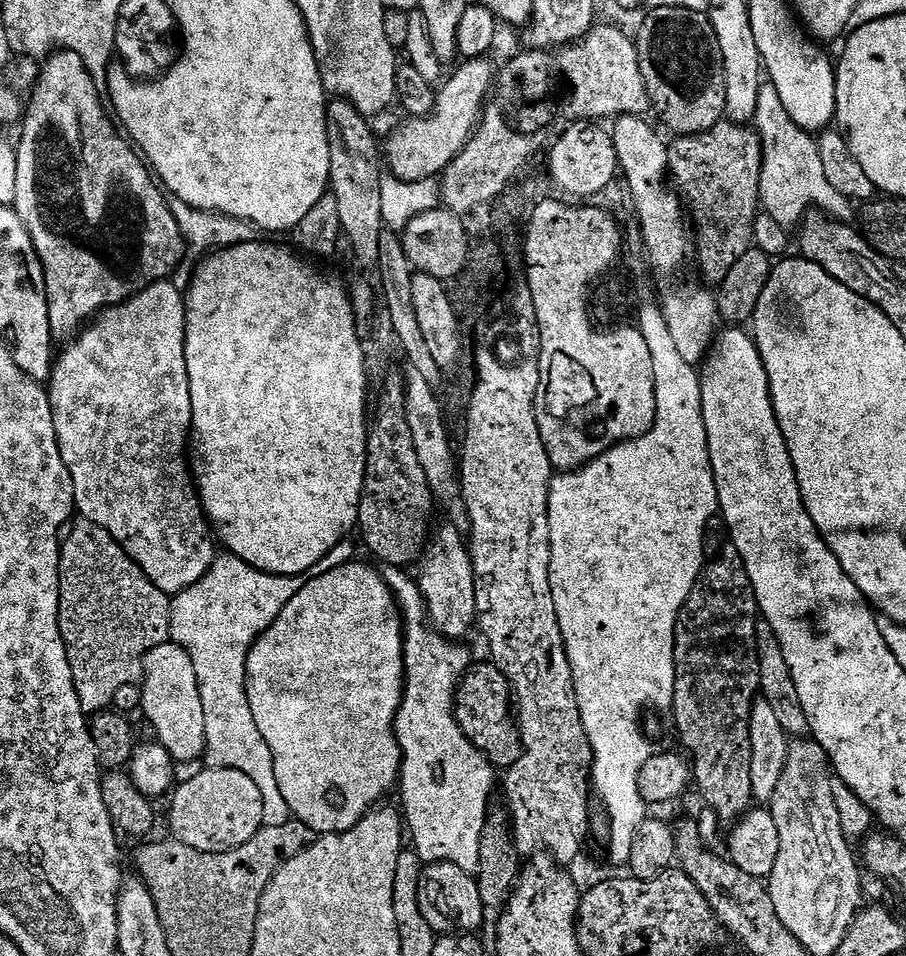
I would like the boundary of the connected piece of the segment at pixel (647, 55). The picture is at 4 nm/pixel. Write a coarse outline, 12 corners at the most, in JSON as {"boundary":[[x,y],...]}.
{"boundary":[[653,8],[635,37],[654,112],[676,136],[726,116],[707,12]]}

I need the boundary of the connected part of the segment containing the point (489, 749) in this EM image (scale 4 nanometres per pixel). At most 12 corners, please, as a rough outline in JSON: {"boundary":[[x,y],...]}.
{"boundary":[[476,662],[456,688],[456,724],[492,763],[520,757],[512,687]]}

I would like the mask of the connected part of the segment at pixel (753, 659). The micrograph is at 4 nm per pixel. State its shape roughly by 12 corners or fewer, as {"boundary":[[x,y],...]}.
{"boundary":[[705,563],[676,623],[670,709],[724,826],[754,804],[756,595]]}

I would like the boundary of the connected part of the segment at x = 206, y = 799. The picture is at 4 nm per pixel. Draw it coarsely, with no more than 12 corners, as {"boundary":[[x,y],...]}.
{"boundary":[[205,767],[177,783],[171,839],[229,852],[264,827],[262,790]]}

